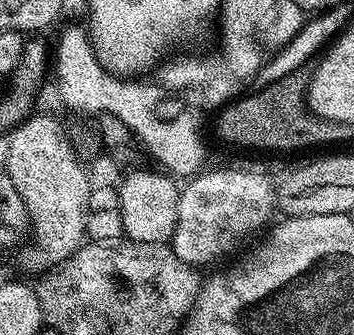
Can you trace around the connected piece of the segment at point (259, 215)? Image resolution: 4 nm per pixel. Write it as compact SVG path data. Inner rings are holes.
M209 170L194 175L180 189L177 228L169 243L171 251L180 260L196 268L207 266L210 262L233 253L246 238L253 237L263 225L266 227L272 221L271 213L276 213L277 210L276 183L274 181L271 183L265 175L258 174L255 170Z

